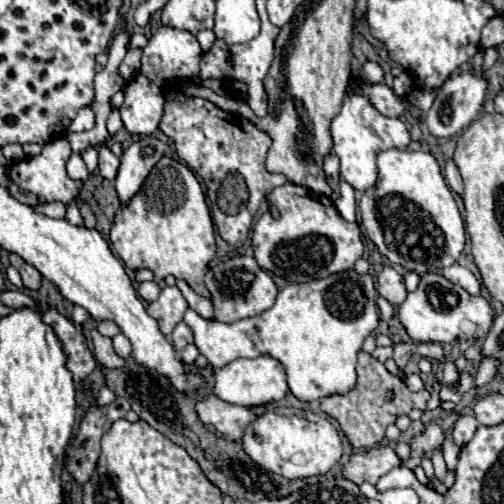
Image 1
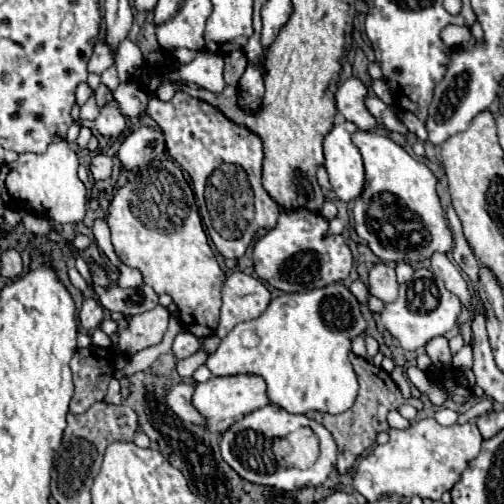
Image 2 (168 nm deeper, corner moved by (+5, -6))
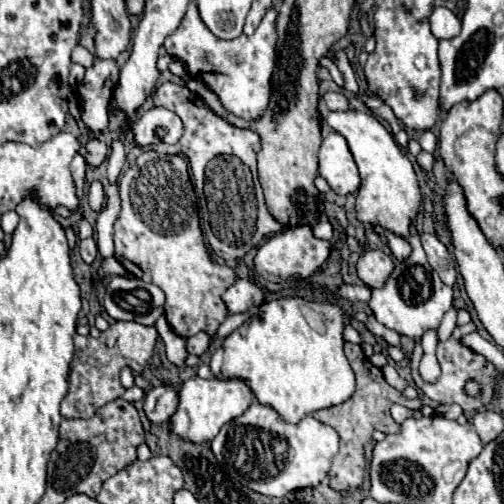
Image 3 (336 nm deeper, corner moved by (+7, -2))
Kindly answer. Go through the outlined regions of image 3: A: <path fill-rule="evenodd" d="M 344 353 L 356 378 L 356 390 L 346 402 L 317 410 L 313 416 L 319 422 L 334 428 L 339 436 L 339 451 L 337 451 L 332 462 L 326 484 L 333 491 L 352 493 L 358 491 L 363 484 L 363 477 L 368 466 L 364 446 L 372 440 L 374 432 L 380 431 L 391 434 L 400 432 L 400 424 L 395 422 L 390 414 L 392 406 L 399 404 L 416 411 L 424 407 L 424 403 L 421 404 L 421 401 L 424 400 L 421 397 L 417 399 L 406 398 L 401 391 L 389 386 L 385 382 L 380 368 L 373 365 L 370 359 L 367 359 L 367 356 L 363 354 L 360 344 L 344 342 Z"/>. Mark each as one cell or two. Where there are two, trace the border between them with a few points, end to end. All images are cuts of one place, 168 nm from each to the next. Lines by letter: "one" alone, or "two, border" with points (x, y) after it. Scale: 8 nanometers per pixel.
A: one

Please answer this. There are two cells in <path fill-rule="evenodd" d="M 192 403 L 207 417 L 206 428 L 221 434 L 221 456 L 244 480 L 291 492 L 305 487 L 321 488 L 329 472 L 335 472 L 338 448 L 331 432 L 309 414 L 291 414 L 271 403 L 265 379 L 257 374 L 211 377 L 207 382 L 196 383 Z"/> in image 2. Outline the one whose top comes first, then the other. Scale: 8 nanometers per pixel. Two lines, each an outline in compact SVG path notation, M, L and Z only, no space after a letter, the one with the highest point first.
M235 374L231 376L211 377L207 382L194 384L192 403L203 416L207 417L207 426L211 433L224 433L238 420L254 410L271 403L267 395L265 379L257 374Z
M272 404L254 410L221 434L223 460L244 480L281 491L321 488L331 470L335 472L338 448L331 432L309 414L291 414Z

